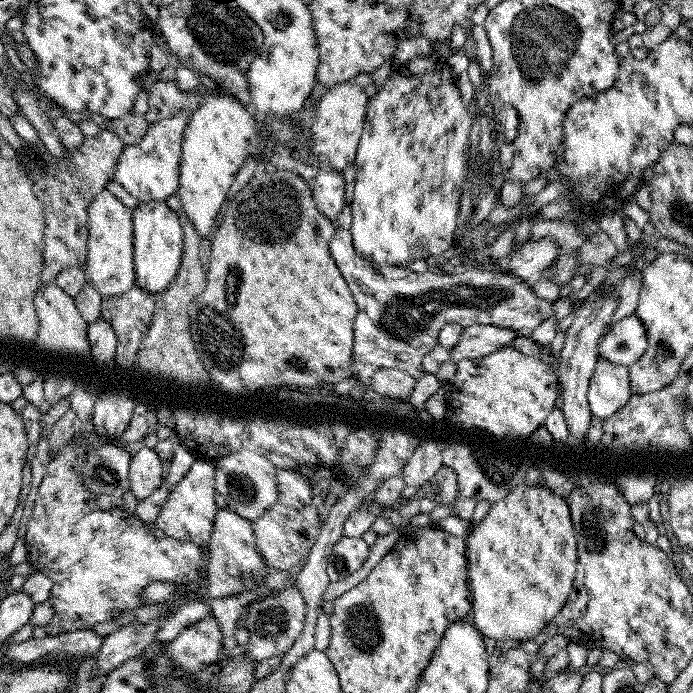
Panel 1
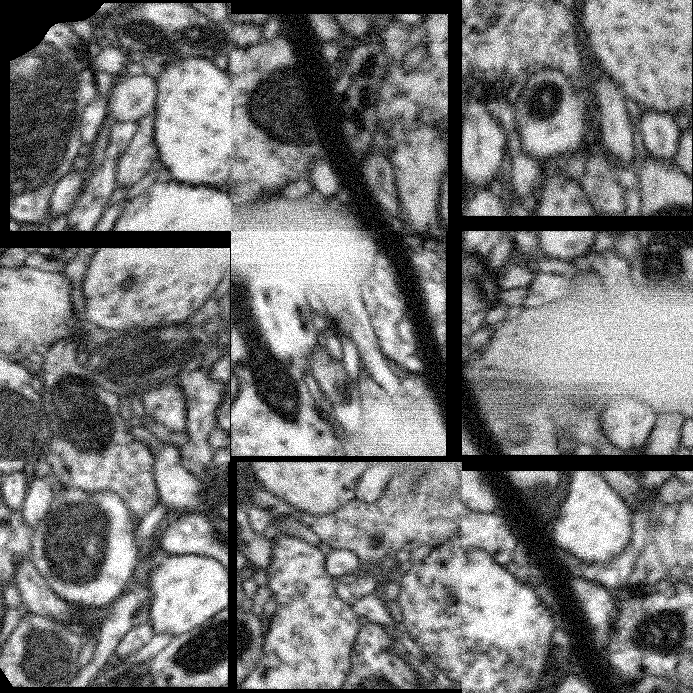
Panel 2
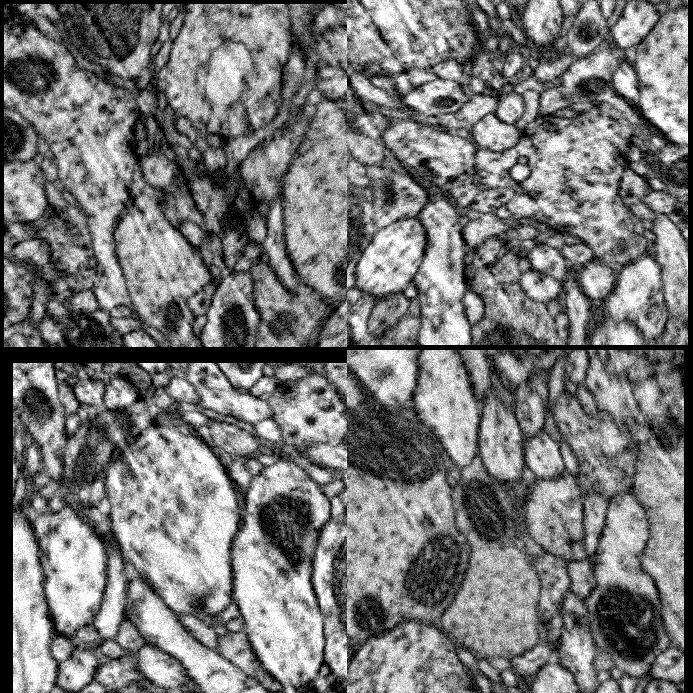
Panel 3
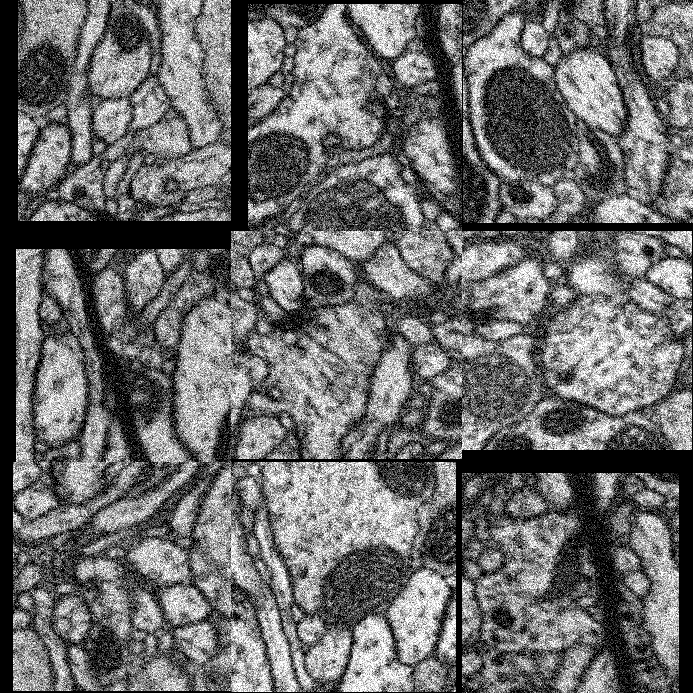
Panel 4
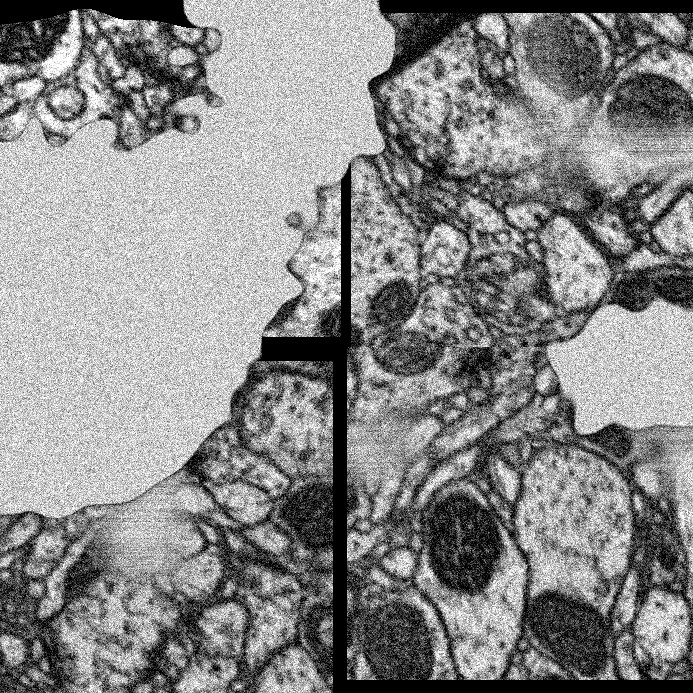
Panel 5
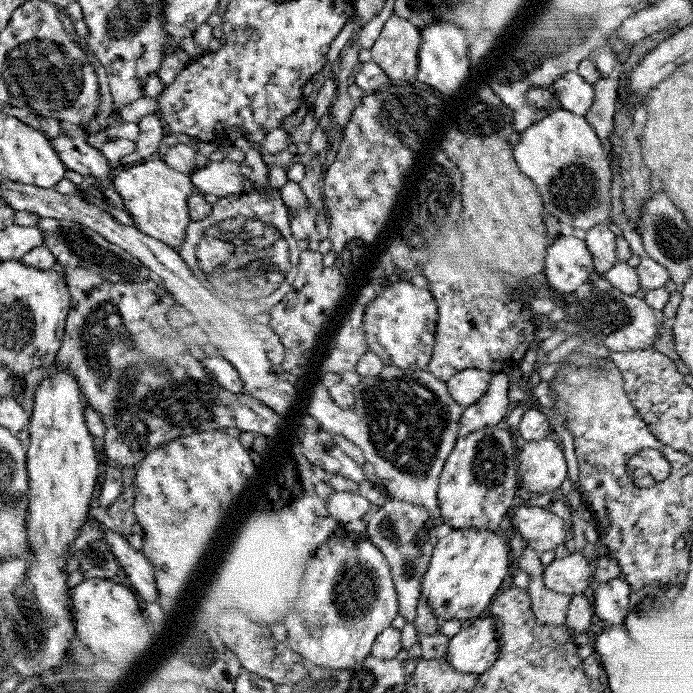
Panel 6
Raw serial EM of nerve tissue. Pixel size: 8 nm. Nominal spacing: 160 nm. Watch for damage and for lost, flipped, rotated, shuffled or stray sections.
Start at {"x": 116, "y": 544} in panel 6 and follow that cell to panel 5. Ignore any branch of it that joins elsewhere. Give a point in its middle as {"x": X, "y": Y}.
{"x": 626, "y": 604}

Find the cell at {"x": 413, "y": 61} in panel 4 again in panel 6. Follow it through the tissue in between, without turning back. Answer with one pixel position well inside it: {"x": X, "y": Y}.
{"x": 223, "y": 179}

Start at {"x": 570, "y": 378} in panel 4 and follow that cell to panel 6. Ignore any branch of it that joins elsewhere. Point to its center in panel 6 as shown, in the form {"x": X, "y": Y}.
{"x": 400, "y": 327}

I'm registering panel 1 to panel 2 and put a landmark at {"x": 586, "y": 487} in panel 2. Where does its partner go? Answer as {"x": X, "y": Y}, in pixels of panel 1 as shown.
{"x": 200, "y": 192}

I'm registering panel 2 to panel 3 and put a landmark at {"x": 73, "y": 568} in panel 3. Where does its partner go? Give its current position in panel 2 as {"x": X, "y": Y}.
{"x": 31, "y": 303}

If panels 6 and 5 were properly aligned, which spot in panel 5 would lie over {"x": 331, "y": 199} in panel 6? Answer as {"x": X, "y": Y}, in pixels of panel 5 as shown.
{"x": 407, "y": 235}

